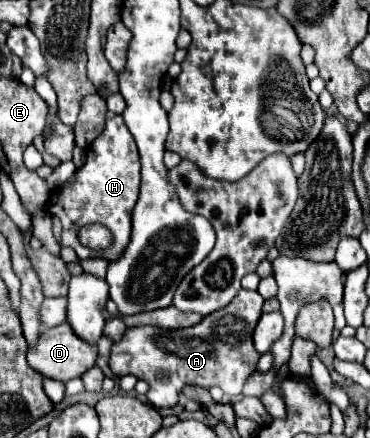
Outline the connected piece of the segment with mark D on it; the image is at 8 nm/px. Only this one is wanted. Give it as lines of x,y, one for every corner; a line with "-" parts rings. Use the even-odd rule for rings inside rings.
67,322
61,324
61,326
45,330
41,334
37,346
27,350
29,366
33,370
37,370
41,376
51,378
51,380
59,380
59,382
67,382
71,378
81,376
85,370
95,366
95,360
97,360
97,348
93,344
87,344
81,338
77,338

